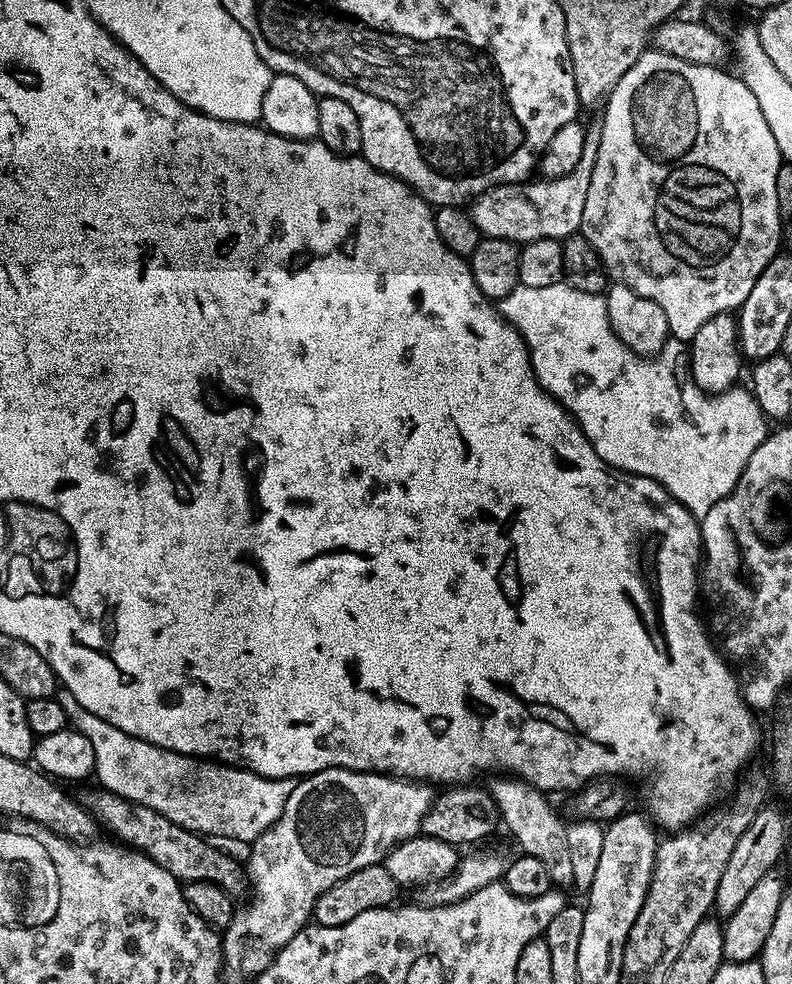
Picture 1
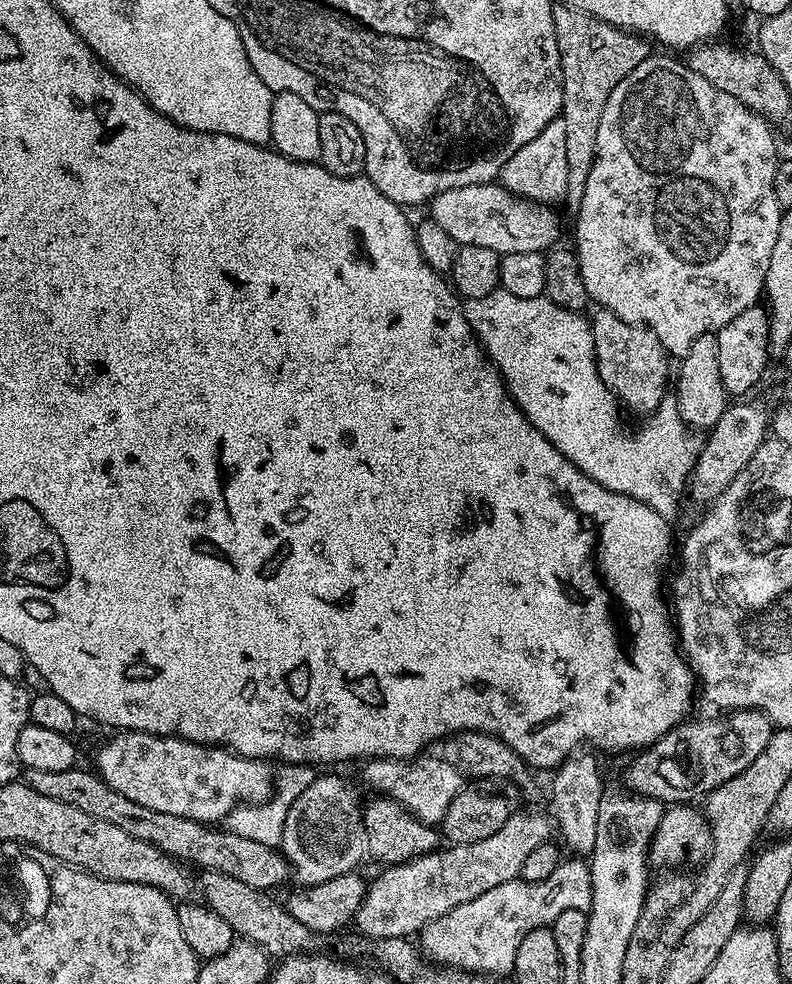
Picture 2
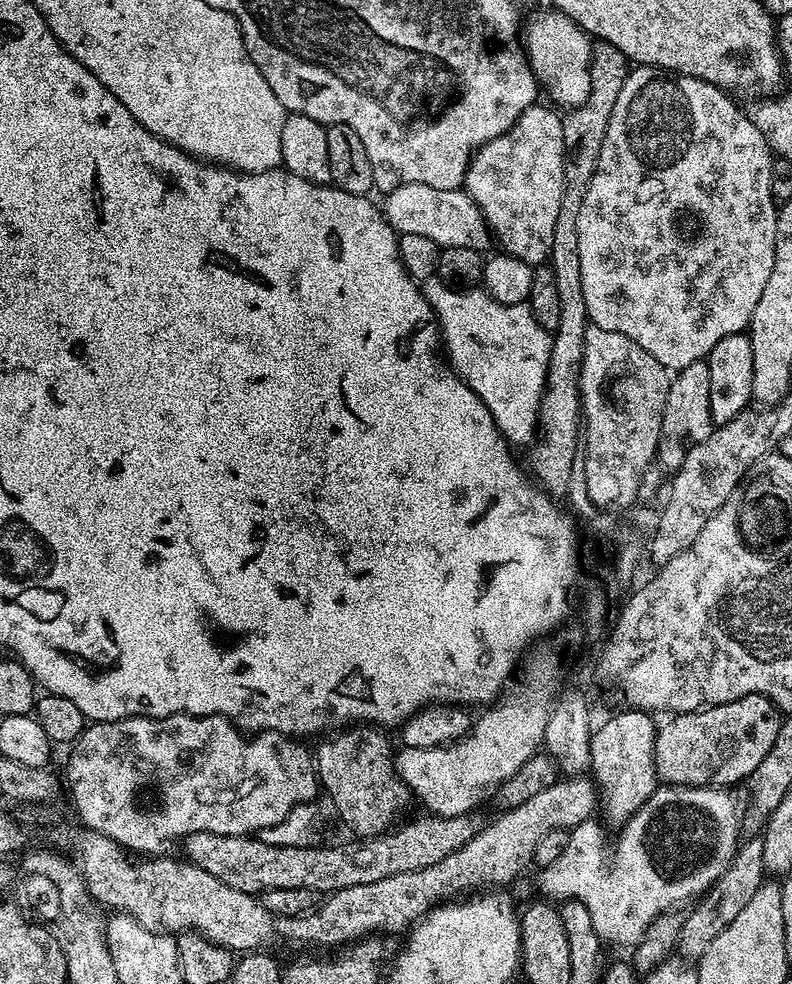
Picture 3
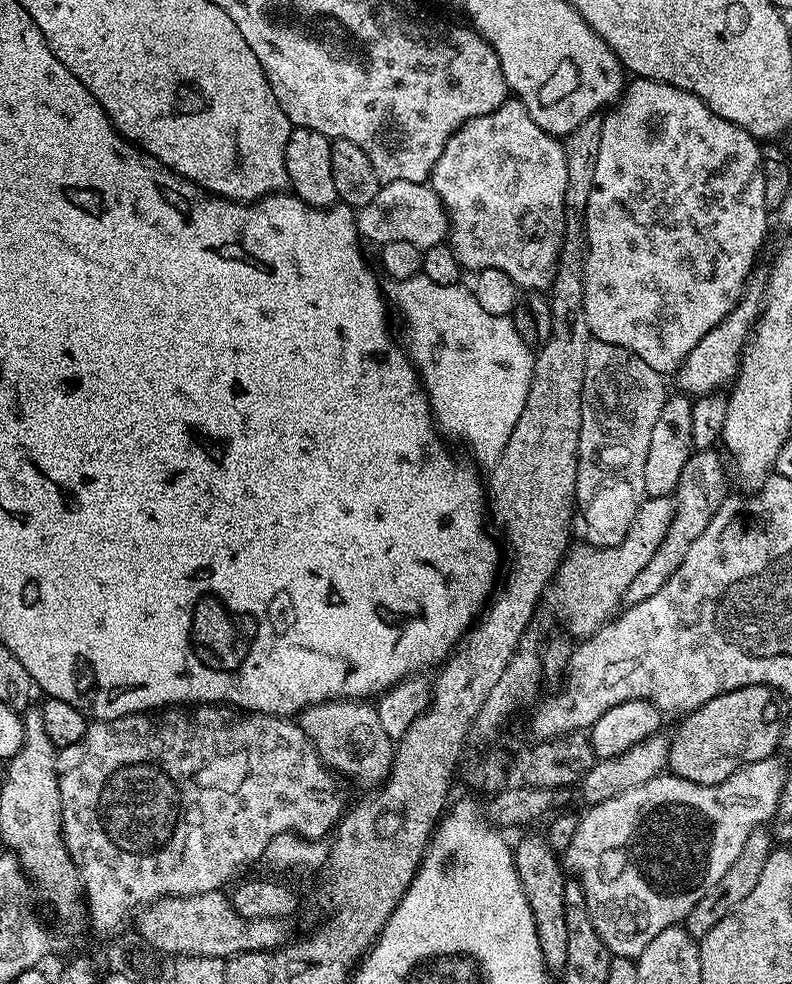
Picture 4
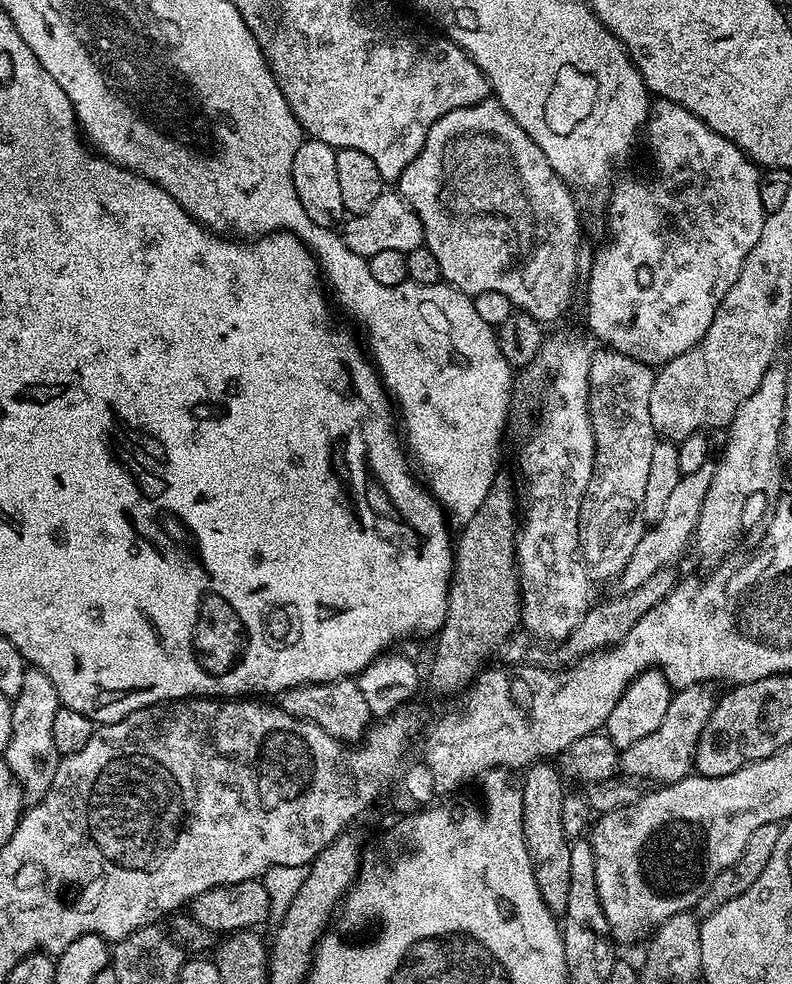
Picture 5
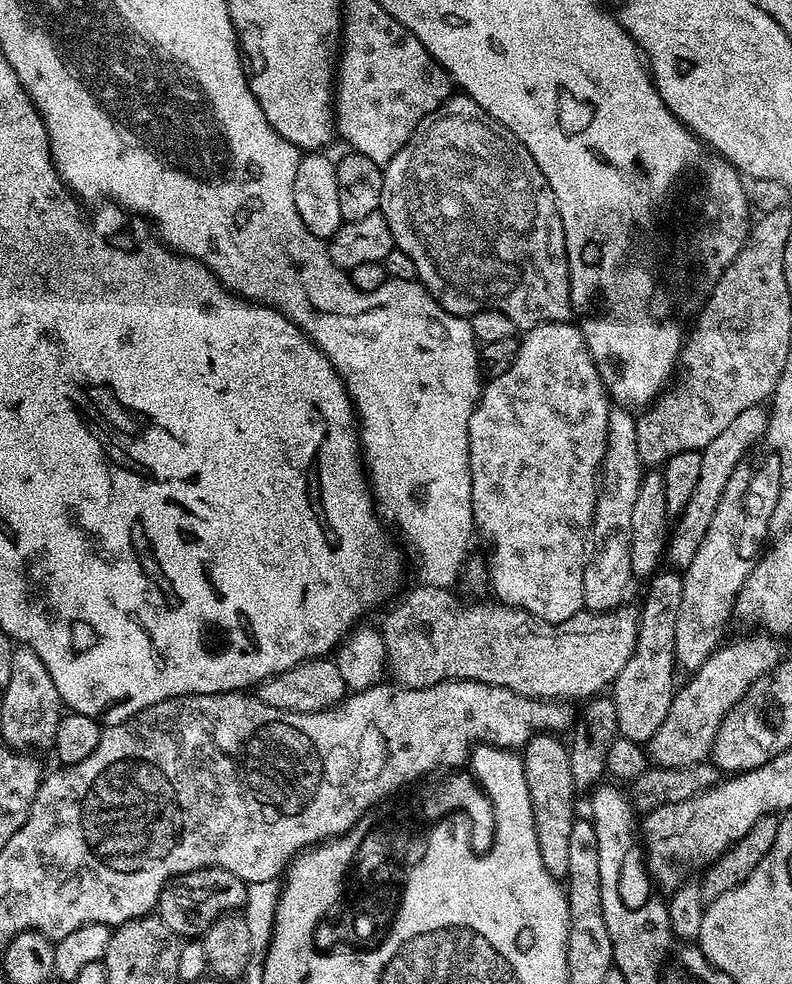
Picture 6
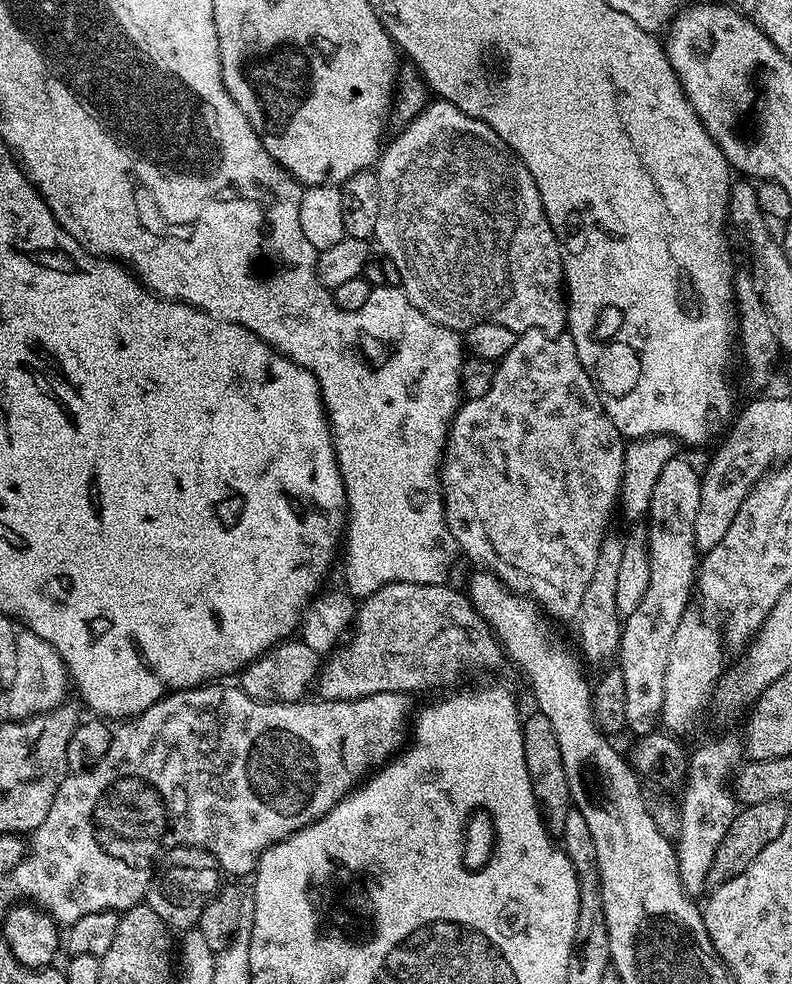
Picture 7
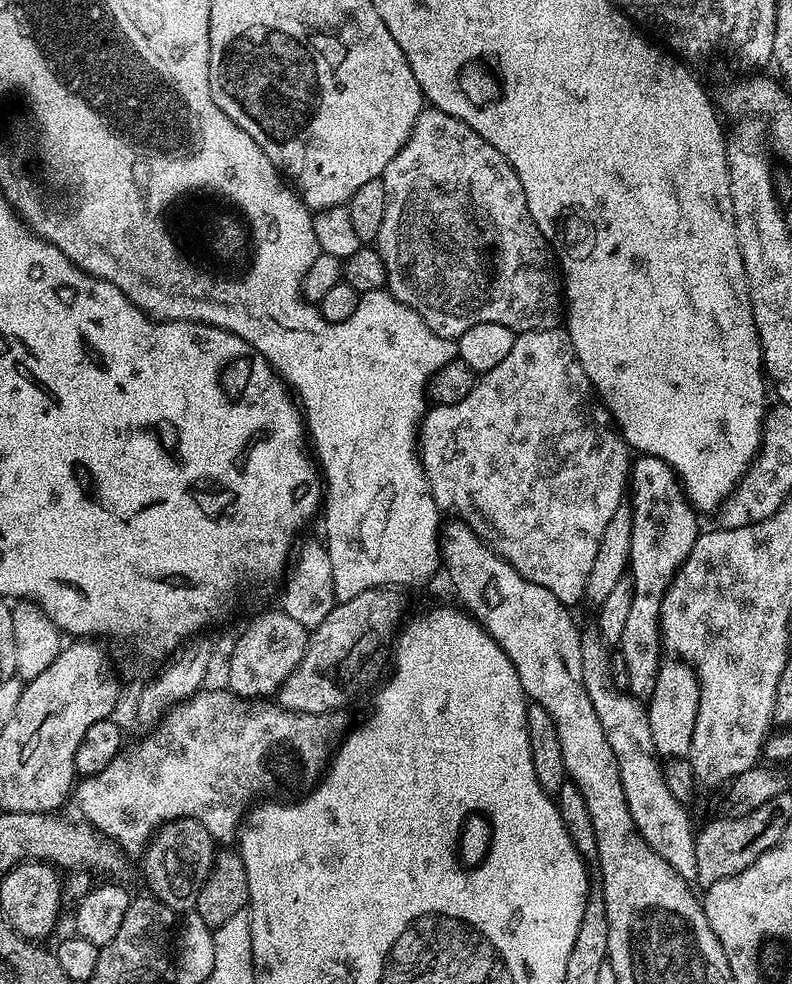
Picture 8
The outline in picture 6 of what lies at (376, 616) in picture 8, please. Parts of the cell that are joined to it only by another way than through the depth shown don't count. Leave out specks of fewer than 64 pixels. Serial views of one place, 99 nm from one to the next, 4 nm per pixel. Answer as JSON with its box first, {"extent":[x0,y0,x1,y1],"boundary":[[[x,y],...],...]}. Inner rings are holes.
{"extent":[382,584,640,702],"boundary":[[[429,584],[416,586],[413,592],[401,595],[385,614],[382,635],[388,655],[386,668],[396,675],[395,683],[405,688],[429,688],[443,680],[473,680],[509,688],[520,696],[577,702],[603,693],[634,654],[640,629],[640,610],[635,603],[625,602],[608,612],[582,610],[566,622],[551,624],[509,604],[467,604],[454,593]]]}

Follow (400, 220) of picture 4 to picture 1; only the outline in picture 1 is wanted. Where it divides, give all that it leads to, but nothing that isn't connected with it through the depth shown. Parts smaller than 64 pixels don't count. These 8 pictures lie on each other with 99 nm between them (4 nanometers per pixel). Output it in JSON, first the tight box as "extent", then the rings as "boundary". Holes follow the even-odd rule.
{"extent":[470,118,602,246],"boundary":[[[594,118],[587,121],[582,158],[578,158],[578,166],[570,174],[553,180],[536,178],[531,182],[499,184],[475,197],[470,204],[470,215],[481,237],[509,240],[511,244],[523,246],[542,238],[563,242],[568,236],[577,235],[582,206],[586,206],[586,194],[590,190],[590,177],[594,174],[594,158],[598,158],[598,142],[602,142],[602,119]]]}

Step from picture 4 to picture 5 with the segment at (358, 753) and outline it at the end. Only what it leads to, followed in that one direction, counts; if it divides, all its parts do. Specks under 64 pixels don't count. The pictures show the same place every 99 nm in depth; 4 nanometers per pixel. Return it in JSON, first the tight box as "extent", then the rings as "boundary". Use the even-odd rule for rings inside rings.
{"extent":[278,678,374,742],"boundary":[[[352,678],[321,684],[299,684],[296,688],[288,688],[279,693],[278,706],[294,718],[314,722],[314,726],[322,726],[326,734],[341,742],[359,741],[374,720],[370,702],[366,702],[359,683]]]}

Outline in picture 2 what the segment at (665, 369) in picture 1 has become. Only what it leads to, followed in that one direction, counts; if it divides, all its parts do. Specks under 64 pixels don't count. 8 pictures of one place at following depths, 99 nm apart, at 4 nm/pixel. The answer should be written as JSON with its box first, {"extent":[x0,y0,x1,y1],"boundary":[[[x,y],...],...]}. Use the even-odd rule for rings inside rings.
{"extent":[463,287,702,518],"boundary":[[[501,287],[486,294],[486,298],[467,301],[463,309],[468,325],[488,353],[489,360],[500,371],[508,393],[523,407],[528,420],[546,439],[570,463],[578,466],[582,474],[586,474],[603,488],[626,494],[658,510],[658,514],[672,518],[680,499],[686,496],[692,467],[696,464],[696,456],[702,447],[701,437],[696,437],[699,435],[685,424],[675,399],[663,400],[636,433],[627,432],[620,425],[620,416],[616,413],[616,395],[604,385],[598,374],[592,325],[587,315],[584,317],[579,311],[558,306],[545,295],[538,298],[514,298],[514,294]]]}

